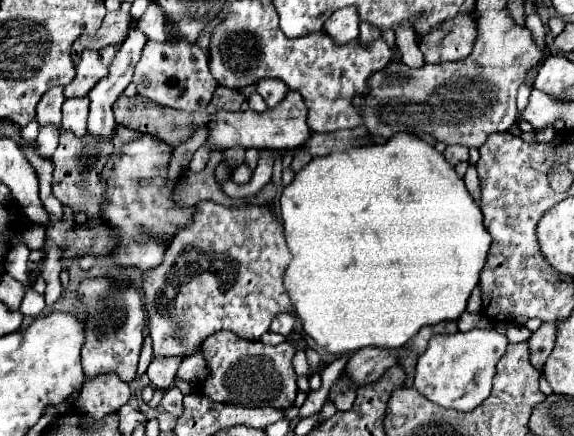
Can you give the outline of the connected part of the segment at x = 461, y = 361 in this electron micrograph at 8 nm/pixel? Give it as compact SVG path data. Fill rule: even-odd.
M495 328L469 330L455 334L439 334L429 340L425 354L415 368L413 388L427 400L453 410L473 410L491 392L491 380L495 366L509 346L507 336L495 332Z

